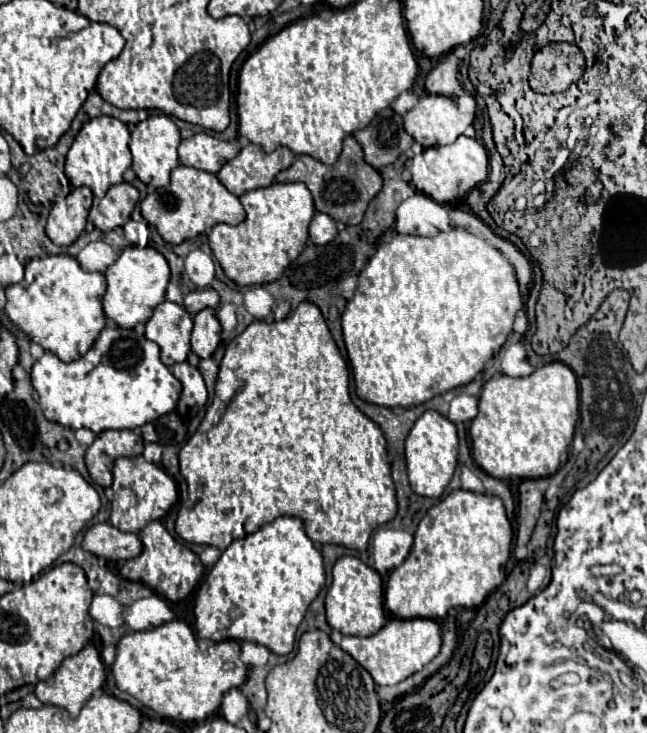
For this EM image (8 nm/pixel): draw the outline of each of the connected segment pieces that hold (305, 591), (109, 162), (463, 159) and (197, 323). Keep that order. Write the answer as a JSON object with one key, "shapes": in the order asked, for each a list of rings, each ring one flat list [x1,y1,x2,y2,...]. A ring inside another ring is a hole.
{"shapes":[[[276,518,264,524,258,532,246,538,234,540,220,556,220,560,210,568,204,582,196,592,196,632,202,640,248,640,266,646,274,654,290,654,294,648,296,628,302,622,310,602,318,596,324,586,324,562,320,550,308,538,304,530,304,520,300,518]],[[100,116,88,120,78,136,74,138,68,154,66,154,66,176,72,186,88,186,94,196,102,198,110,186,120,184,124,178,122,174,132,166,132,154,128,150,130,132,128,126,122,124,118,118]],[[460,136,454,144,424,148,414,158,406,160,406,168,412,174,412,184,420,192,428,194,432,200,440,204,446,204,468,194,474,186,488,178,488,152,476,138]],[[202,310,200,314,194,316,192,352,196,352,200,358,210,358,220,344,220,336,222,336,222,326,214,310]]]}

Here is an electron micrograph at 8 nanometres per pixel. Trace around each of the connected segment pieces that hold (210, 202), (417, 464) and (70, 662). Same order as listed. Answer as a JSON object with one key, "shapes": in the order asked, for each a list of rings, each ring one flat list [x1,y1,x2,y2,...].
{"shapes":[[[182,164,172,170,172,180,166,188,156,188,140,202,140,210,142,216,154,224,160,236,170,244,180,244,188,238,196,238,220,222,240,224,246,218,238,196,228,192,216,174]],[[428,410,424,412,406,438,406,466,412,490,418,496,440,498,444,488,450,484,452,474,458,466,458,434,456,426,442,414]],[[86,644,78,654,66,658,60,668,48,678,36,684,34,694,38,696,38,700,42,704,52,704,52,706,60,706,64,710,68,710,72,716,78,716,80,708,84,706,84,702,98,690,102,688,106,680,106,666,100,658,100,652,96,650,94,644]]]}

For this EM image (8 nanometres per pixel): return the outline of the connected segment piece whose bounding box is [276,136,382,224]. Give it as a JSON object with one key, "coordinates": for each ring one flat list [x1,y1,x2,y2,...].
{"coordinates":[[346,136,342,154,336,164,328,166,328,164,322,164,320,160,314,160,312,156,298,156,290,168,282,170,276,176,276,180,278,182,304,182,314,196,316,208,342,224,360,224,360,218,364,216,368,202,380,192,380,186,382,186,380,172,364,162,362,146,352,136]]}

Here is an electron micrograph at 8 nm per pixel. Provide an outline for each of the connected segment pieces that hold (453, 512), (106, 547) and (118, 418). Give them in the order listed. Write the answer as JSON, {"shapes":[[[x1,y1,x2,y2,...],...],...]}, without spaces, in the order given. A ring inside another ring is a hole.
{"shapes":[[[452,490,444,500,434,504,420,520,414,546,408,558,392,570,386,584,386,608,398,618,442,618,450,608,480,606,504,580,504,564,510,556,513,529,506,516,504,504,496,496,474,494,468,490]],[[102,522,102,524,94,524,86,530,82,548,100,558,106,558,112,562,122,562,122,560,136,558,142,552,142,542,140,542,138,534,120,532,112,524]],[[106,326,94,346,76,362,62,362,56,354,46,352,32,368,32,386,40,396,40,408,52,422,68,426,72,430,88,428,94,434,104,430,132,430,152,422,176,408,182,392,182,384,174,374,160,362,160,348,146,336,134,330,122,330,118,326]]]}

